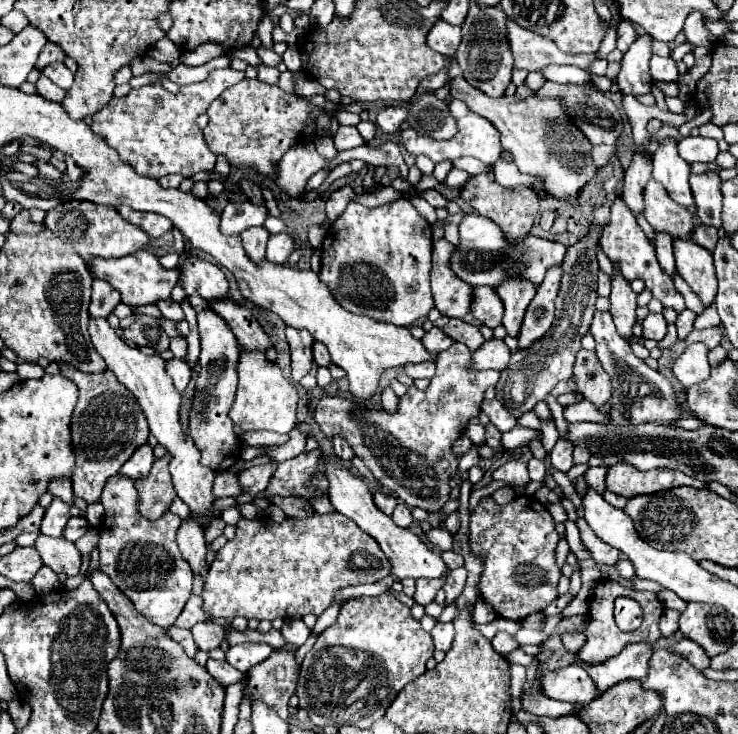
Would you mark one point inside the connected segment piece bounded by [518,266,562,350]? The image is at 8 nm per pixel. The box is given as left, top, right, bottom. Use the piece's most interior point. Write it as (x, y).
(540, 314)

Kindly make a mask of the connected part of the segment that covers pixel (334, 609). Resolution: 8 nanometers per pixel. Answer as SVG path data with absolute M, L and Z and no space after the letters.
M347 600L334 602L319 617L315 626L310 630L310 635L317 637L323 630L331 626L337 619L340 608Z

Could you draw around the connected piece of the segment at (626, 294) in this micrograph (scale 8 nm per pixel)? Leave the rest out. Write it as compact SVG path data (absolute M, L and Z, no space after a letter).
M614 264L614 272L612 272L612 292L610 292L610 314L612 314L612 320L620 332L622 338L630 338L632 336L632 326L636 322L636 292L630 288L630 282L622 276L620 268Z

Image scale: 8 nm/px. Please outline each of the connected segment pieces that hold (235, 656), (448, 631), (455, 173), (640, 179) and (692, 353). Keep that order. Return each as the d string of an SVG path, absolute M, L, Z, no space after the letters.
M244 642L244 644L234 644L226 650L226 662L230 662L240 672L248 672L252 666L260 664L270 654L272 654L272 648L268 644Z
M438 622L434 626L434 630L432 630L432 638L434 638L436 650L448 652L452 648L452 640L454 640L454 626L452 626L452 622L446 622L446 624Z
M453 167L446 177L446 185L451 188L461 188L471 178L472 176L466 171Z
M640 154L634 156L630 168L624 174L624 190L622 200L634 216L642 214L642 188L646 188L652 178L652 162L644 160Z
M702 342L690 344L674 362L674 376L682 386L692 386L710 376L710 364L708 364L708 348Z

